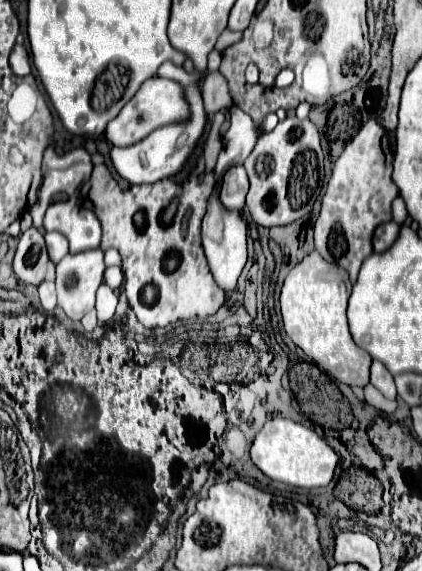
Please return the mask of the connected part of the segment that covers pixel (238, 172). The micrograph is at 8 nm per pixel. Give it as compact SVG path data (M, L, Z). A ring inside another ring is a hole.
M232 166L222 180L220 200L228 210L242 210L244 208L244 196L248 192L248 178L242 166Z

